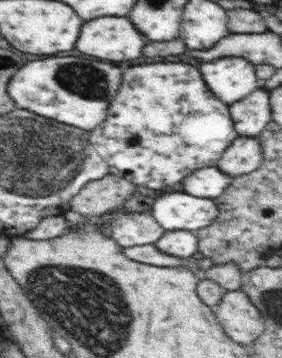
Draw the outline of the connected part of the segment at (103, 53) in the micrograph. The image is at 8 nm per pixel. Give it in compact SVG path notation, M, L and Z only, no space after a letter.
M102 16L102 18L96 18L96 20L84 22L80 38L76 42L76 48L82 54L96 56L96 58L102 58L102 60L134 60L134 58L142 56L142 48L144 46L146 46L144 36L136 30L136 25L130 22L128 16L126 18L121 16L116 16L116 18Z

